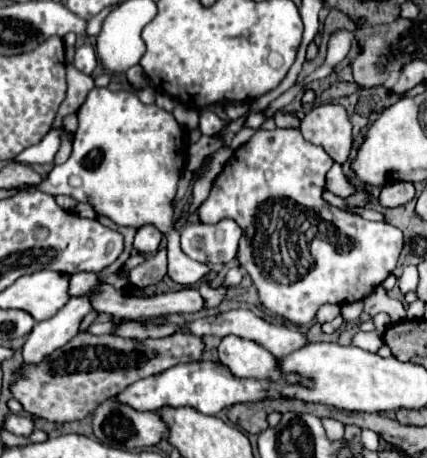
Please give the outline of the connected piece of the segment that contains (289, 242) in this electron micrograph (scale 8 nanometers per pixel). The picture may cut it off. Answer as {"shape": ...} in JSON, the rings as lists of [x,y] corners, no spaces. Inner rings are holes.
{"shape":[[[261,129],[225,163],[209,197],[199,207],[203,223],[233,219],[243,229],[251,241],[251,267],[243,269],[257,285],[263,307],[299,325],[309,325],[323,303],[345,305],[367,297],[393,273],[403,249],[403,233],[397,227],[367,221],[355,213],[333,207],[323,199],[325,175],[331,165],[333,159],[325,149],[305,141],[297,129]]]}

